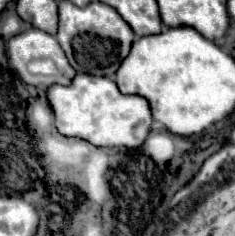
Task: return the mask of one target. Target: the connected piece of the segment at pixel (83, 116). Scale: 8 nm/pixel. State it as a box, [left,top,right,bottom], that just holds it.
[48,74,152,148]

